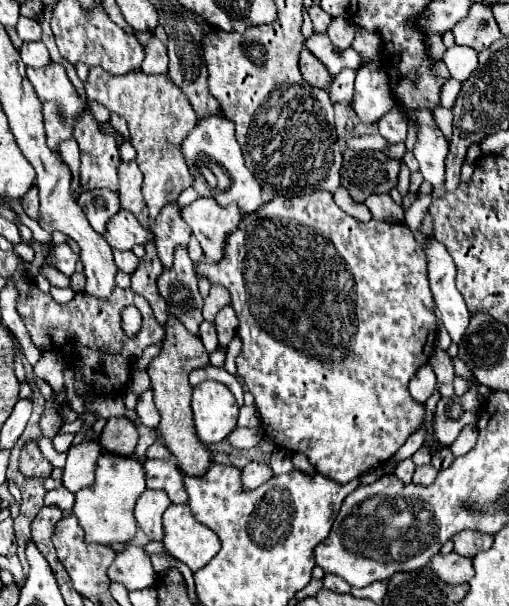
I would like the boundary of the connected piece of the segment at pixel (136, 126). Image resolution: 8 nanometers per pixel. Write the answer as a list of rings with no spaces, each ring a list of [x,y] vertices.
[[[90,68],[86,94],[128,122],[130,142],[136,148],[136,164],[144,172],[142,196],[150,216],[156,216],[156,212],[160,212],[168,200],[176,200],[180,192],[194,182],[180,152],[184,136],[196,124],[196,114],[192,108],[184,110],[184,104],[188,102],[186,96],[180,92],[180,88],[176,88],[176,84],[170,82],[168,76],[148,76],[144,72],[112,76],[102,68]]]

